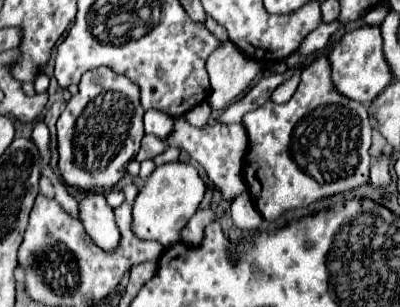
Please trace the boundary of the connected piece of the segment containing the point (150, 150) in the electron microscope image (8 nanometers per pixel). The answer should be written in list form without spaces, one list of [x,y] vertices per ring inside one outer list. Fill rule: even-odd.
[[[144,135],[144,139],[142,139],[142,147],[140,147],[138,155],[136,155],[136,161],[152,159],[152,157],[160,155],[162,151],[164,151],[164,143],[162,143],[158,137],[154,137],[154,135]]]

